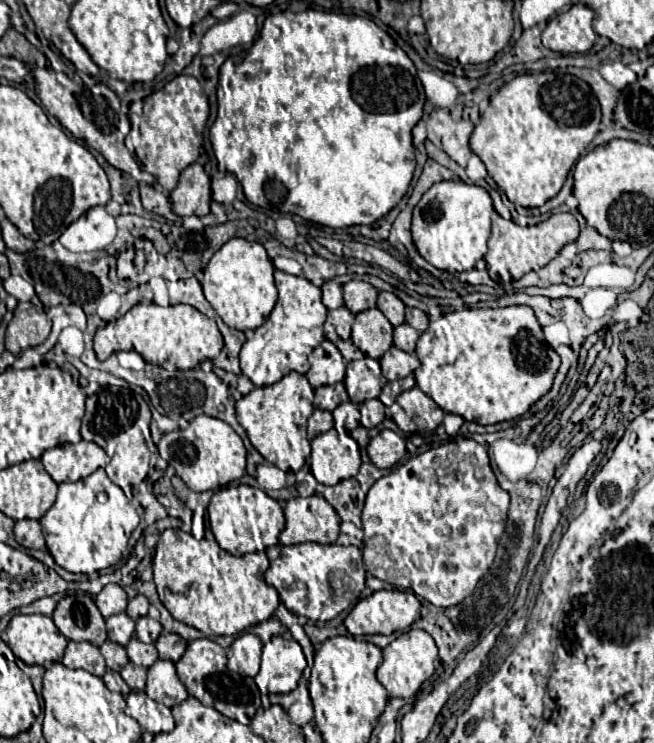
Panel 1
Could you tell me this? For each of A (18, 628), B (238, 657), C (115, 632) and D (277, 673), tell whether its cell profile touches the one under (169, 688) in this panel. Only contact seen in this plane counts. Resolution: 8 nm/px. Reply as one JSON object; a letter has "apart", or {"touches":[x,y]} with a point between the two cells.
{"A":"apart","B":"apart","C":"apart","D":"apart"}

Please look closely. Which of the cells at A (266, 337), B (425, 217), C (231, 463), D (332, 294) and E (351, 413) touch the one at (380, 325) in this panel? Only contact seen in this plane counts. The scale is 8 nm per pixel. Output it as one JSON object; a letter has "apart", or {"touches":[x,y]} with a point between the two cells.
{"A":"apart","B":"apart","C":"apart","D":"apart","E":"apart"}

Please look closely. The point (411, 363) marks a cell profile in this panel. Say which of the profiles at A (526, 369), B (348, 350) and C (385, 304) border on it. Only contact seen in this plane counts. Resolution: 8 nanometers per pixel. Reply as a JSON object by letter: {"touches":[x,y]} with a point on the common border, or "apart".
{"A":{"touches":[419,363]},"B":"apart","C":"apart"}

